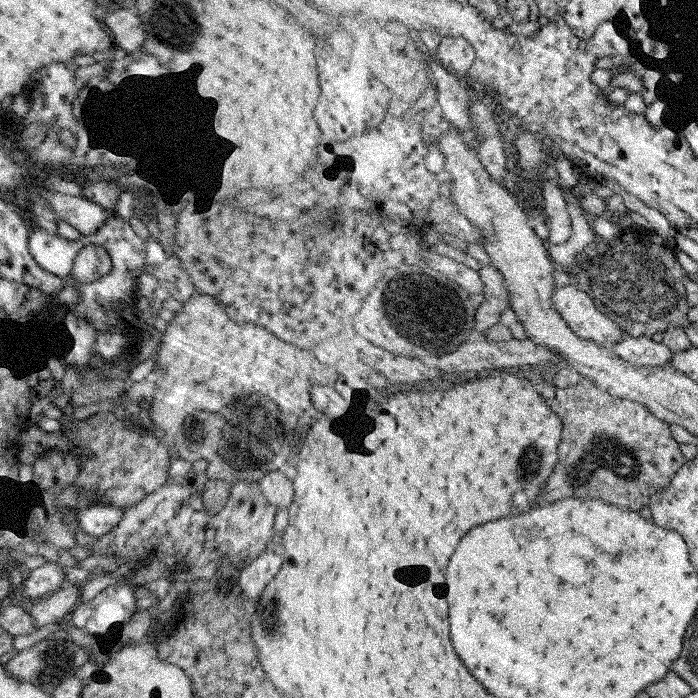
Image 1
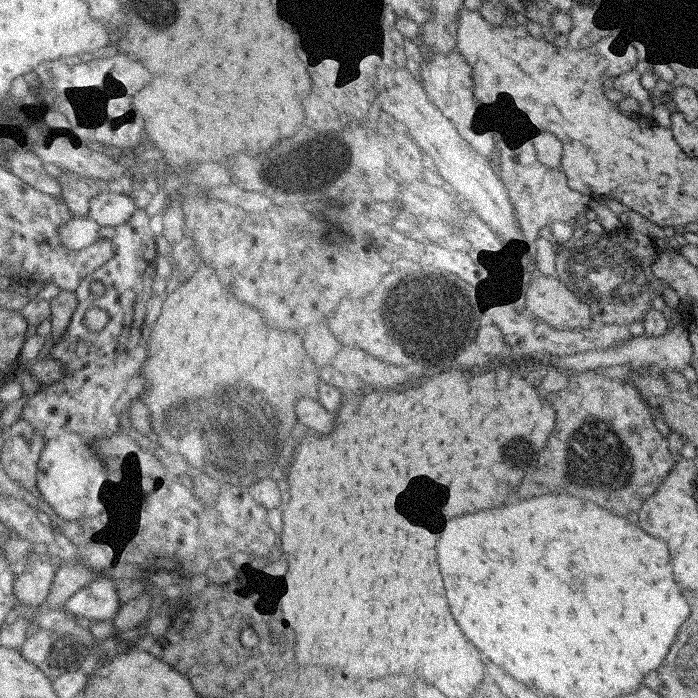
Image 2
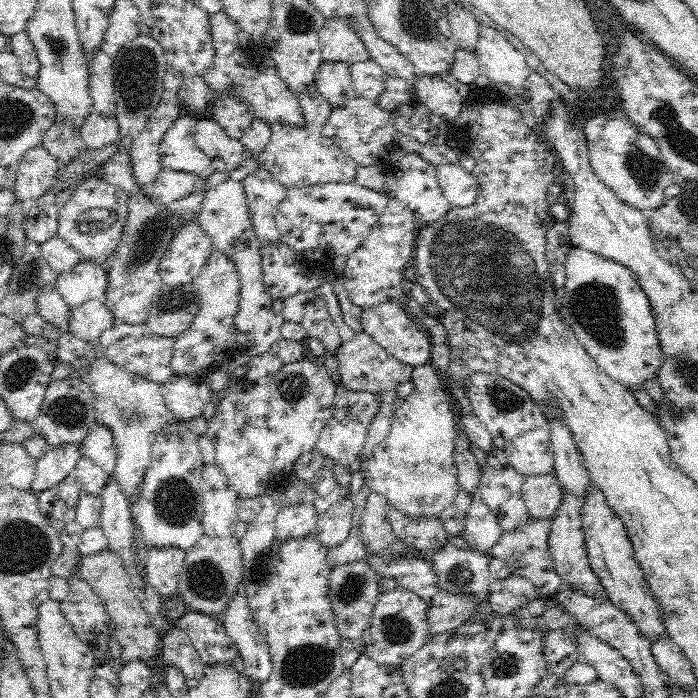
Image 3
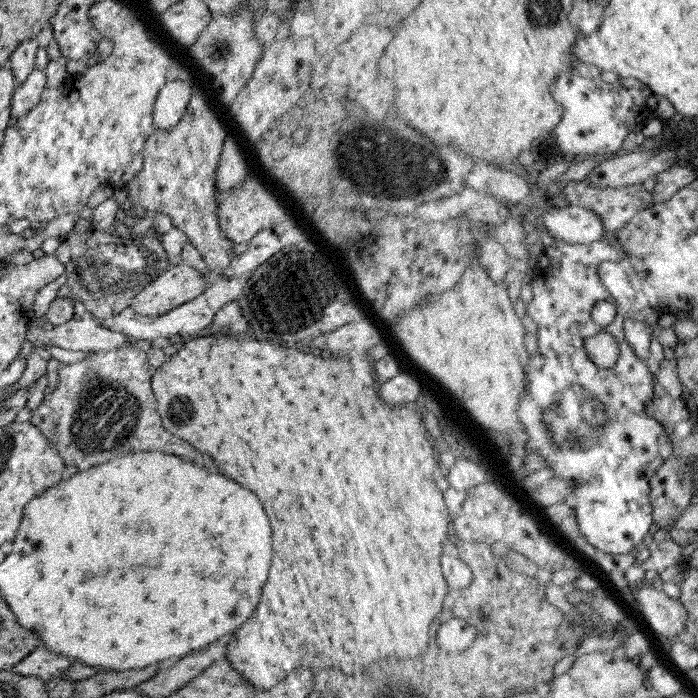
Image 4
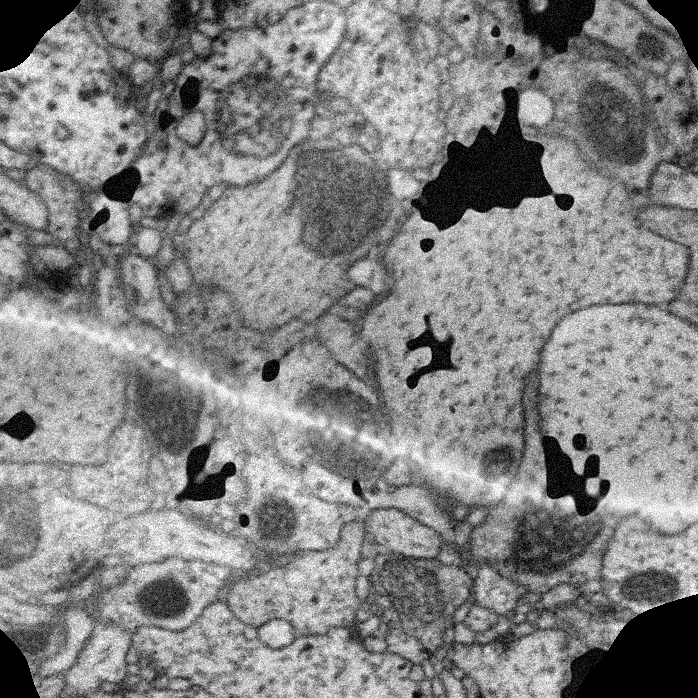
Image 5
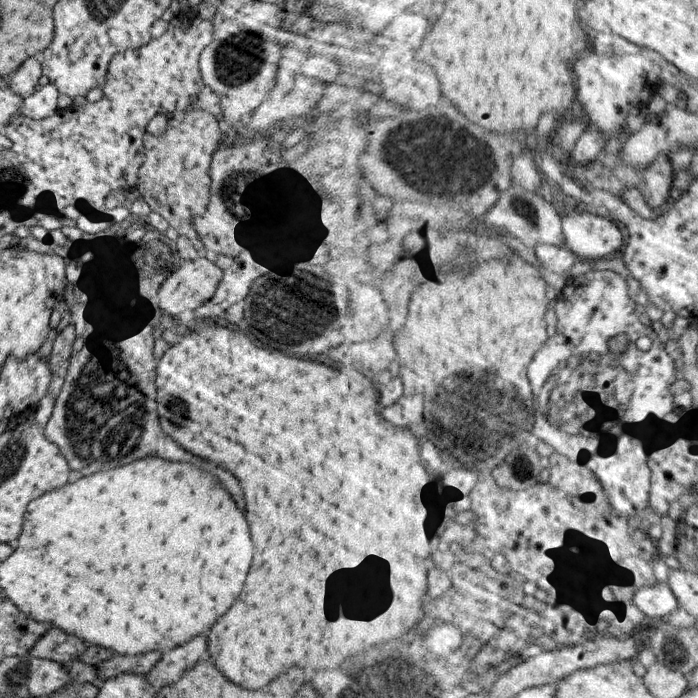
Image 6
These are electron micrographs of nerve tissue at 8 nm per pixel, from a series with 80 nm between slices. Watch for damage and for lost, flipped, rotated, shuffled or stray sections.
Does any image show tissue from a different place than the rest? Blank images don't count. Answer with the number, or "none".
3

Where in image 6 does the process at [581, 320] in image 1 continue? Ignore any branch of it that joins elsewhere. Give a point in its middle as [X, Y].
[193, 283]

